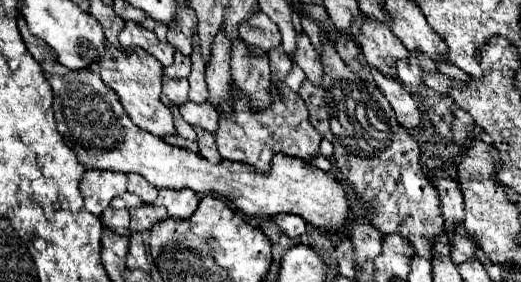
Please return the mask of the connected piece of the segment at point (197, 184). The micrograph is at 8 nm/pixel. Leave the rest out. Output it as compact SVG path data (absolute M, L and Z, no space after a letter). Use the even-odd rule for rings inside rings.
M23 17L17 19L17 25L19 25L21 37L23 37L29 53L39 61L39 65L43 67L43 71L49 77L49 83L53 87L53 99L55 99L53 111L55 111L55 119L57 119L57 131L61 133L65 143L75 151L79 163L85 169L109 169L109 171L121 171L121 173L139 173L157 189L161 189L161 187L169 187L169 189L191 187L197 193L215 191L215 193L221 193L223 197L227 197L239 211L243 211L245 215L253 215L253 217L275 217L279 213L295 213L295 215L301 215L307 223L321 227L321 229L345 229L347 227L349 207L347 207L345 187L339 181L335 181L327 171L321 171L303 159L287 157L287 155L275 155L271 161L269 173L261 173L245 163L235 163L235 161L227 161L227 159L223 159L219 165L211 165L207 159L199 157L197 153L181 149L181 147L173 147L173 145L165 143L161 137L155 137L149 131L135 127L131 117L125 113L117 93L111 91L101 81L99 73L93 73L93 71L71 73L67 67L63 67L61 63L55 61L57 59L55 53L43 41L39 41L39 39L35 39L35 35L31 35ZM71 75L75 75L75 81L71 81L71 83L65 81Z

